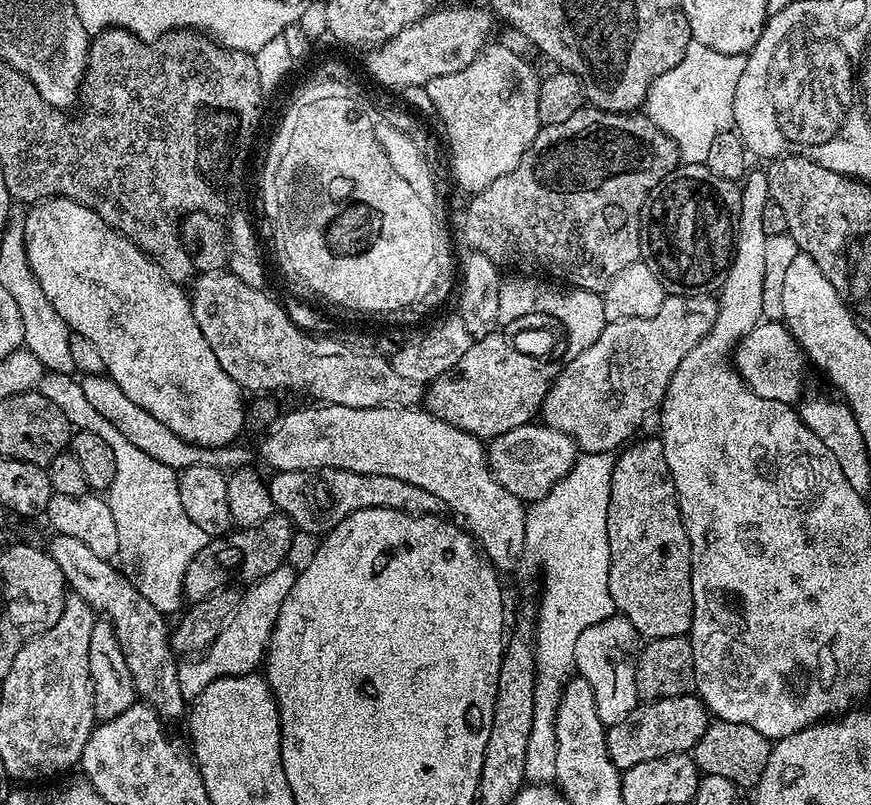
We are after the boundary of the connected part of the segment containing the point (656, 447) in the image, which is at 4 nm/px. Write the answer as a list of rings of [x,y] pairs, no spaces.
[[[659,438],[639,440],[616,456],[612,471],[606,522],[610,538],[610,598],[615,611],[632,623],[641,638],[688,636],[692,630],[692,555],[688,531],[680,516],[680,501],[676,499],[662,442]]]

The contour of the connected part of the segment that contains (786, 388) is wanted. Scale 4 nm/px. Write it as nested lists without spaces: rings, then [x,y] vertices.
[[[780,322],[755,324],[734,349],[734,367],[748,383],[748,388],[758,394],[758,398],[770,398],[783,404],[795,405],[805,395],[804,364],[806,357],[796,343],[795,335]]]

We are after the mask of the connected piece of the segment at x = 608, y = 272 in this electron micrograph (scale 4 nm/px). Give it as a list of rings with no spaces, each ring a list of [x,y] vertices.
[[[585,106],[570,115],[566,122],[558,125],[543,125],[534,142],[530,142],[530,146],[522,154],[518,166],[514,166],[510,174],[502,174],[502,178],[494,178],[490,186],[486,186],[469,199],[472,201],[465,206],[464,217],[460,220],[460,236],[469,244],[467,247],[471,251],[486,254],[486,258],[493,260],[501,269],[516,268],[512,270],[519,270],[524,274],[543,274],[553,281],[563,282],[573,288],[603,293],[604,287],[618,274],[622,274],[626,266],[635,264],[641,259],[640,214],[644,211],[644,204],[648,201],[650,190],[654,190],[654,186],[658,186],[658,182],[666,179],[680,163],[681,158],[676,144],[651,121],[648,115],[603,112]]]

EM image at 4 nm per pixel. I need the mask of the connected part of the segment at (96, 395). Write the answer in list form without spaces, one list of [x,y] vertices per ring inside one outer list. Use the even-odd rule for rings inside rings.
[[[107,374],[99,375],[92,376],[89,380],[86,380],[84,390],[86,398],[94,406],[94,410],[98,410],[134,446],[151,456],[151,458],[156,458],[162,464],[177,470],[198,466],[199,464],[209,464],[221,470],[235,470],[241,467],[241,465],[248,466],[253,463],[251,461],[252,456],[254,460],[253,451],[251,454],[246,448],[236,448],[237,446],[199,448],[196,444],[187,444],[181,436],[171,432],[162,422],[158,422],[158,418],[154,418],[154,414],[150,414],[150,410],[142,410],[142,406],[130,402],[130,398],[126,398],[122,386],[118,386],[118,382],[114,382],[111,376]]]

